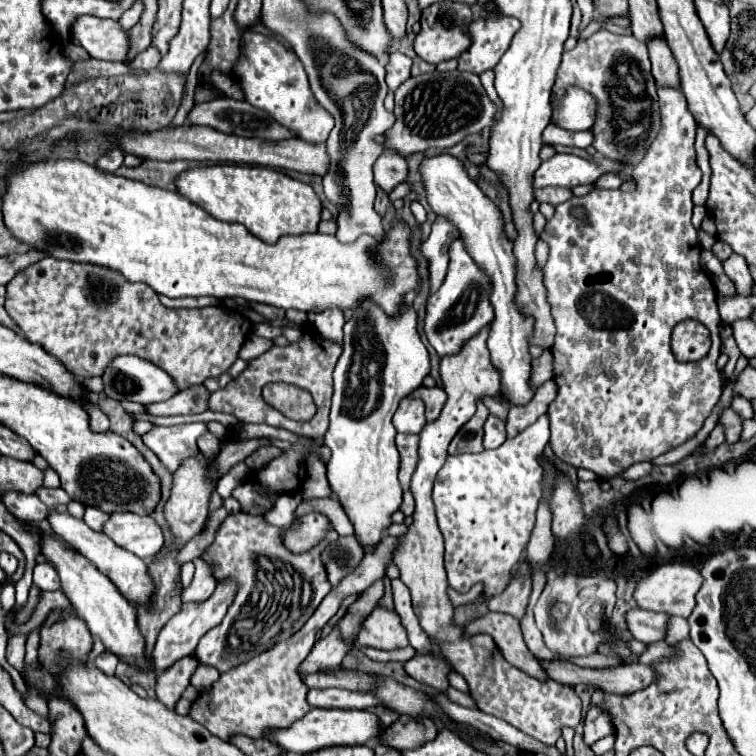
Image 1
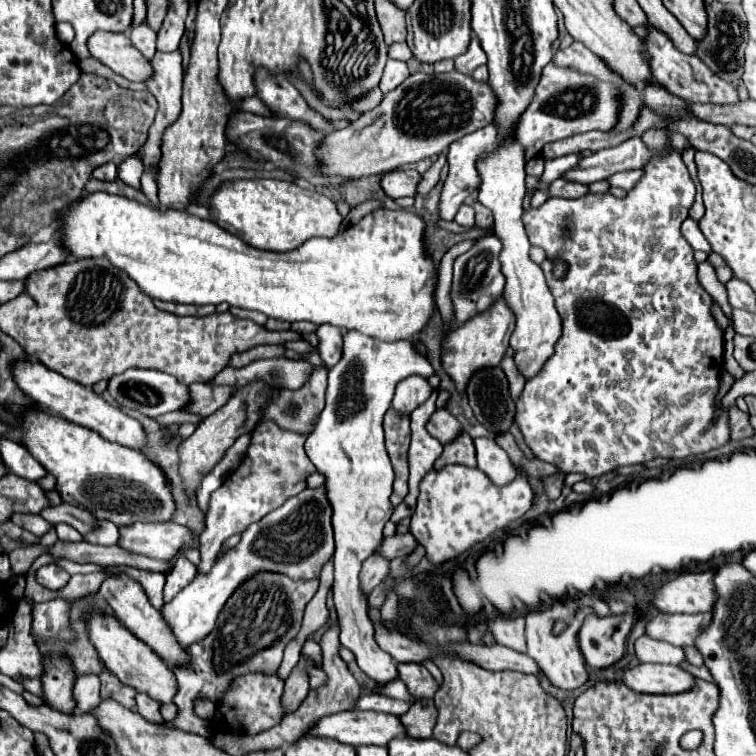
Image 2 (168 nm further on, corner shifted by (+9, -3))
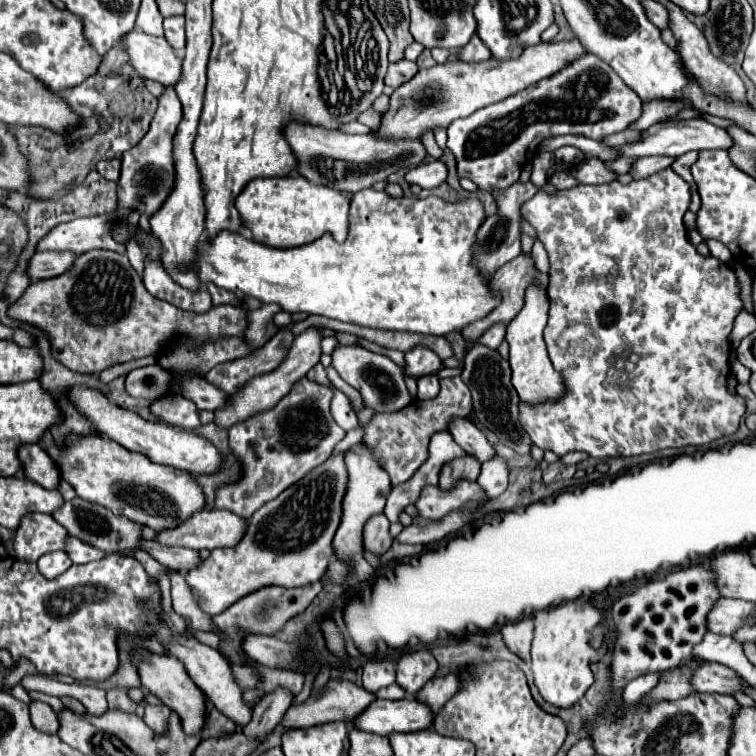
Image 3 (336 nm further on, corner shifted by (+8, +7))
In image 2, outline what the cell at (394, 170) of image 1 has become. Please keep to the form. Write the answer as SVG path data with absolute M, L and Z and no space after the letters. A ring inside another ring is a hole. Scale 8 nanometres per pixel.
M413 169L409 171L391 171L381 177L381 189L387 193L387 197L397 199L405 195L415 195L415 187L419 183L421 175Z

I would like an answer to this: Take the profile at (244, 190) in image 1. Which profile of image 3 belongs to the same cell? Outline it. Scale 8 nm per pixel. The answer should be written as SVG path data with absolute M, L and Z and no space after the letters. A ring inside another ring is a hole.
M302 175L254 179L238 195L236 207L242 215L244 227L252 231L254 241L268 247L300 247L320 239L324 233L330 233L338 243L348 237L348 199L336 189L310 185Z

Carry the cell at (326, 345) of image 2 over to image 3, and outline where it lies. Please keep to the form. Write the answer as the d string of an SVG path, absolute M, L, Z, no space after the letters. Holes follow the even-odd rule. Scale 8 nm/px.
M338 345L336 351L332 353L332 367L338 371L338 375L348 385L352 385L354 389L360 391L364 405L370 407L374 413L402 411L412 401L410 391L404 383L402 369L392 359L388 359L386 355L366 351L364 347L358 347L358 345Z

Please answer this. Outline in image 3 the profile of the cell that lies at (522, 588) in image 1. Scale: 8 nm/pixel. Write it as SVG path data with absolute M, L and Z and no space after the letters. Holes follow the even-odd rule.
M524 617L516 623L508 623L500 629L506 647L516 653L520 659L524 659L526 663L530 663L530 641L532 641L532 619Z

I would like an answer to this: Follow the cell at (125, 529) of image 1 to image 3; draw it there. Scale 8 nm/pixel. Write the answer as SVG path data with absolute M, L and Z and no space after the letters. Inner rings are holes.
M210 509L194 513L186 523L176 529L158 533L164 545L180 545L190 549L216 549L234 547L244 537L248 521L226 509Z

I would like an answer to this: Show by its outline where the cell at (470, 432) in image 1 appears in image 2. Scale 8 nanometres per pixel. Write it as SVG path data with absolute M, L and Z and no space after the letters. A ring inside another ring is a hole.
M463 431L455 441L443 445L443 453L435 461L435 469L445 467L449 463L459 463L459 465L467 465L467 467L475 467L477 465L475 447L473 447L473 439L469 437L469 433Z

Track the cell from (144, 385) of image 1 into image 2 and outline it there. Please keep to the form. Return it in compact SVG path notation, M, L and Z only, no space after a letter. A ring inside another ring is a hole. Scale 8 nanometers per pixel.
M131 367L125 373L113 375L109 379L107 385L109 395L117 401L117 405L127 407L127 409L135 409L147 417L157 417L161 413L169 413L169 411L177 411L183 409L183 405L189 401L189 389L187 385L179 383L175 377L157 371L157 369L137 369Z

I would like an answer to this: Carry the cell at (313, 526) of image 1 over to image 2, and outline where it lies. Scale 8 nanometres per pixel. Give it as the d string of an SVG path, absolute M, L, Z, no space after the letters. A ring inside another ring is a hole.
M323 487L305 489L299 495L291 497L283 507L271 511L261 521L247 527L243 531L243 535L241 535L241 541L233 549L229 549L221 559L217 559L209 573L197 575L185 589L181 589L175 595L175 599L171 603L163 605L161 615L163 615L165 623L171 627L175 639L179 641L179 645L189 647L191 643L195 643L195 641L209 635L211 627L215 627L215 619L217 619L219 611L223 609L223 605L231 597L231 591L235 591L235 587L239 587L239 583L243 583L243 579L247 579L247 575L253 575L255 571L267 569L267 571L285 573L291 579L301 579L301 577L313 579L313 577L319 577L319 571L321 571L323 563L327 559L331 559L333 547L335 547L335 543L333 543L333 529L331 529L331 507L329 507L329 503L325 499L325 491L323 491Z

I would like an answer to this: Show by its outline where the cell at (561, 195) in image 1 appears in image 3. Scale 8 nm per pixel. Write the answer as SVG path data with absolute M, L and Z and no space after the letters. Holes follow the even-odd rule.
M584 159L570 171L580 183L612 183L616 181L616 173L612 173L600 159Z

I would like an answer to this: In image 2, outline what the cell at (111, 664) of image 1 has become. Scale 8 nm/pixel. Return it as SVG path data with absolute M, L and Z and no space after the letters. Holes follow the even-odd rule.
M95 673L81 675L77 679L77 683L75 683L73 695L75 695L79 711L89 713L91 709L95 709L101 703L101 697L99 697L99 677Z

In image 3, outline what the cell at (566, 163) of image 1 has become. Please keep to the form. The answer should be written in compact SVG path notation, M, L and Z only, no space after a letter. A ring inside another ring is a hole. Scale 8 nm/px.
M676 121L676 123L656 123L642 133L642 139L620 147L620 157L646 157L646 155L684 155L688 151L706 149L730 149L734 145L726 129L720 129L708 121Z

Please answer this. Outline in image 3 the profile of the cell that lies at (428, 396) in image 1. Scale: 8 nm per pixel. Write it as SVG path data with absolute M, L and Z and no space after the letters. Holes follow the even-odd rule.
M452 421L452 429L448 429L454 437L454 441L472 457L476 457L480 463L490 461L492 457L496 457L494 447L488 443L486 435L472 425L470 421Z

